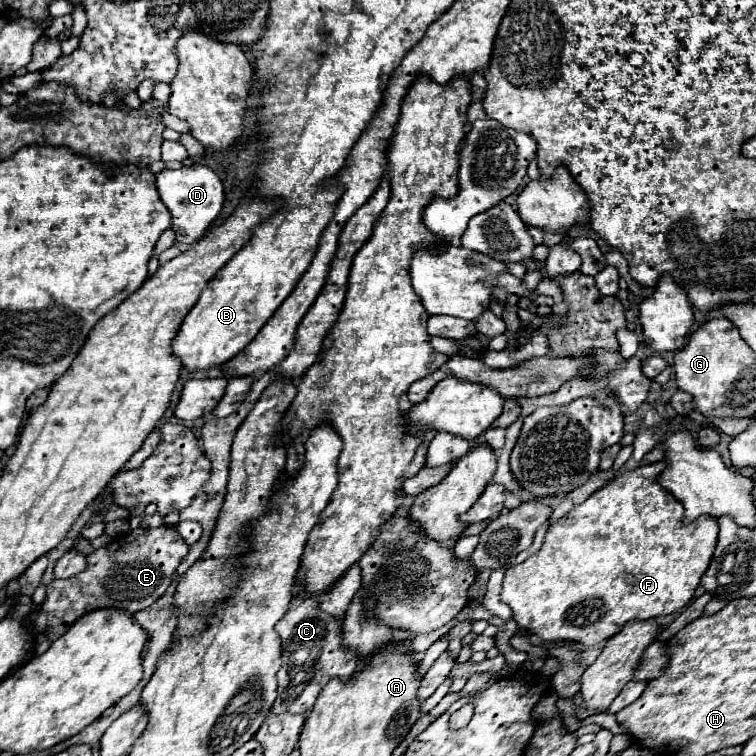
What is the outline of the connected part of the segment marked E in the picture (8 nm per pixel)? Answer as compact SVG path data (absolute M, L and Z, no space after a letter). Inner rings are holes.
M167 524L155 530L135 528L129 534L115 538L109 546L97 548L91 556L87 556L87 568L79 576L51 582L47 588L49 596L37 612L37 620L33 620L35 634L41 634L53 644L75 620L87 612L99 608L119 608L123 612L135 614L145 610L165 594L187 550L189 548L177 528Z

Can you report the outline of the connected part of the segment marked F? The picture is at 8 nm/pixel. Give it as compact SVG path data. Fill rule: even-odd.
M659 462L643 464L643 466L639 466L639 468L631 470L631 472L617 474L611 482L607 482L603 488L599 488L595 494L591 494L583 504L573 506L563 518L559 518L555 524L551 524L539 552L529 556L525 562L505 570L501 602L505 602L513 610L513 618L515 618L517 626L537 634L539 638L543 638L547 642L573 640L573 642L581 642L583 646L597 646L603 640L609 640L611 636L615 636L625 626L625 622L629 622L629 620L649 620L649 618L665 616L665 614L681 610L683 606L689 604L689 600L695 594L695 588L701 582L701 576L705 574L705 570L709 566L709 560L711 560L715 544L717 544L717 536L693 536L695 528L689 528L689 526L683 524L683 506L681 506L681 502L675 500L675 496L671 492L663 490L663 486L659 482L655 482L653 476L649 476L651 466L659 466Z

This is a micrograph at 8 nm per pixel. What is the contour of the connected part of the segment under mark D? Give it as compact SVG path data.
M203 164L183 166L177 170L163 168L157 174L157 190L159 190L161 200L165 202L165 206L169 208L173 216L171 230L177 234L177 242L181 244L197 242L205 234L209 224L217 218L223 206L223 184L219 176Z

